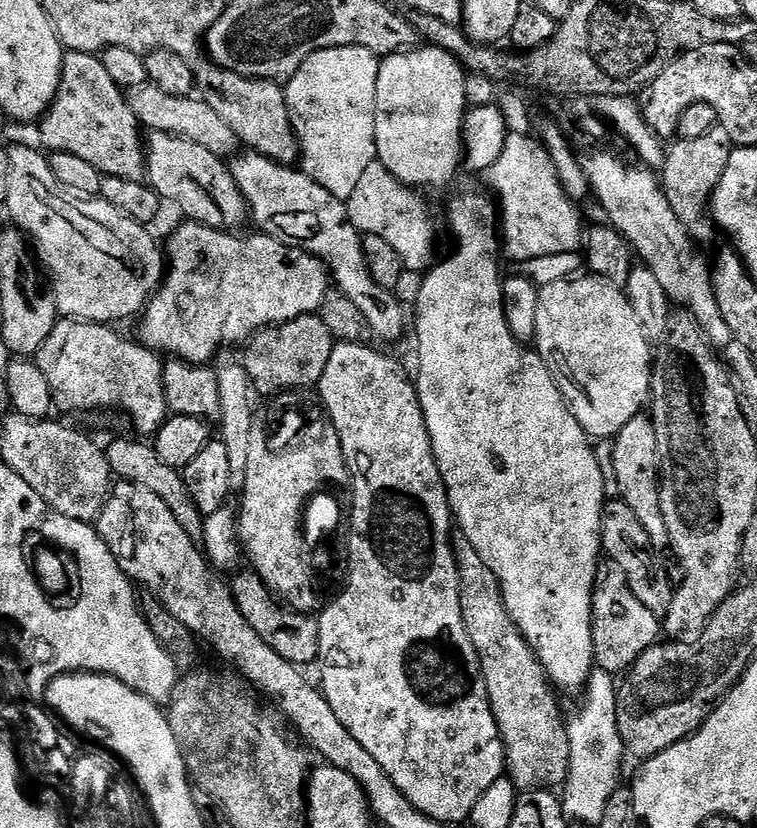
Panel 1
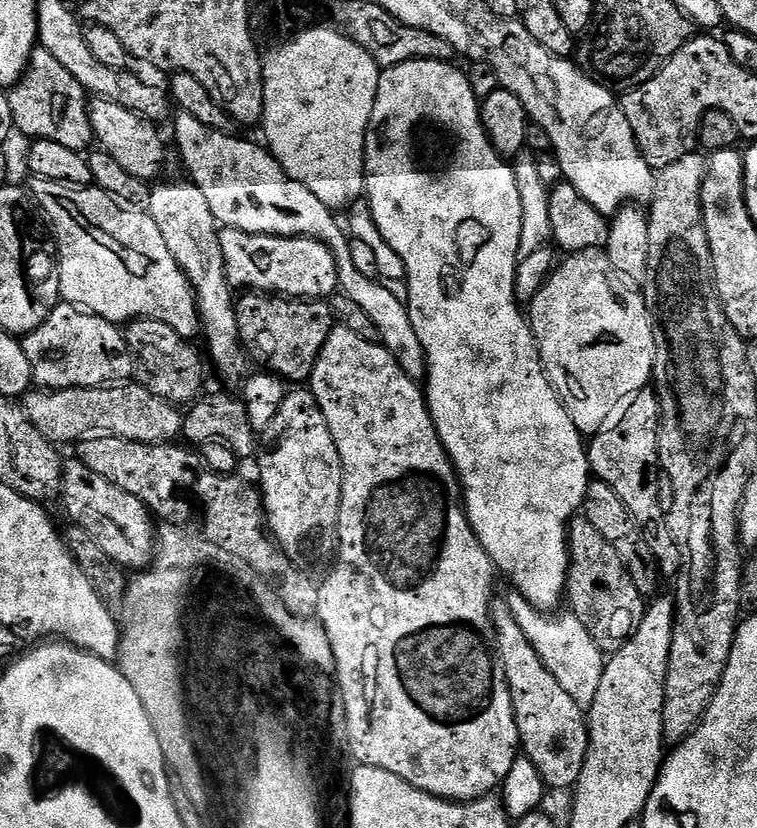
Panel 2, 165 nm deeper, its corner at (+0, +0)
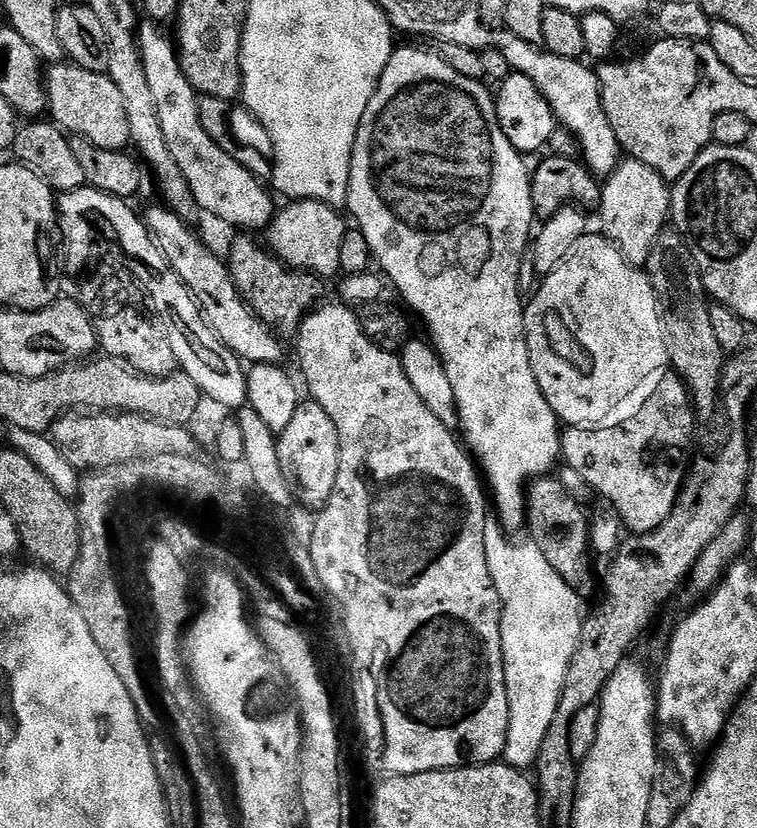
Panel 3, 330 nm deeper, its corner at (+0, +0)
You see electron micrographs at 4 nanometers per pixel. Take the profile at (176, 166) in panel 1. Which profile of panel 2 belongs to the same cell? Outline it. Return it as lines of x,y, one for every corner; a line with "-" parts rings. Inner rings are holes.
99,98
91,101
88,117
95,143
106,154
110,154
110,158
114,158
114,162
118,162
126,174
134,174
134,178
149,182
157,179
155,176
164,168
164,140
153,121
143,120
138,114
126,110
126,106
118,106
118,102

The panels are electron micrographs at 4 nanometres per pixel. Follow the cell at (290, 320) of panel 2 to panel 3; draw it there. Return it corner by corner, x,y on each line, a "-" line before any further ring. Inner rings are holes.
236,234
228,248
226,263
238,294
245,300
252,313
263,320
277,333
295,333
309,312
317,307
320,295
324,292
325,281
315,272
302,272
289,268
263,243
255,240
252,234

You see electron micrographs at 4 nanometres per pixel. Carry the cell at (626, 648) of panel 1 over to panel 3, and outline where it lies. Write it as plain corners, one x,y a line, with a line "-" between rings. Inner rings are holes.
540,478
527,485
527,535
532,543
538,546
538,550
542,550
542,554
546,554
546,562
550,562
550,566
554,566
554,570
558,570
558,574
562,574
564,581
577,594
585,594
584,592
588,592
592,588
592,564
588,561
588,556
590,557
590,528
587,521
584,522
584,512
580,508
583,508
581,501
575,500
570,494
570,490
566,490
566,486
562,486
562,482
558,482
555,478

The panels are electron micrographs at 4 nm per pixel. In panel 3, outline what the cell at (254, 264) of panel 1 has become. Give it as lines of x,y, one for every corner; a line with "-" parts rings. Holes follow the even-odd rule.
298,200
288,202
284,209
277,211
272,217
272,223
266,229
267,247
272,255
279,258
289,268
298,268
302,272
315,272
321,278
329,278
328,276
337,275
340,272
340,256
342,247
342,238
346,231
346,223
340,217
341,213
337,209
331,208
329,204
323,204
317,200

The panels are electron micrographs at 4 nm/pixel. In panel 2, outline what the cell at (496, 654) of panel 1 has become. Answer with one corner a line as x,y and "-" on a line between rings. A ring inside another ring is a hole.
507,603
492,604
494,651
510,690
514,706
514,718
520,735
523,755
538,766
538,774
549,789
571,789
582,774
582,766
588,753
588,721
585,709
581,708
538,658
532,643
522,634
522,628
508,608

